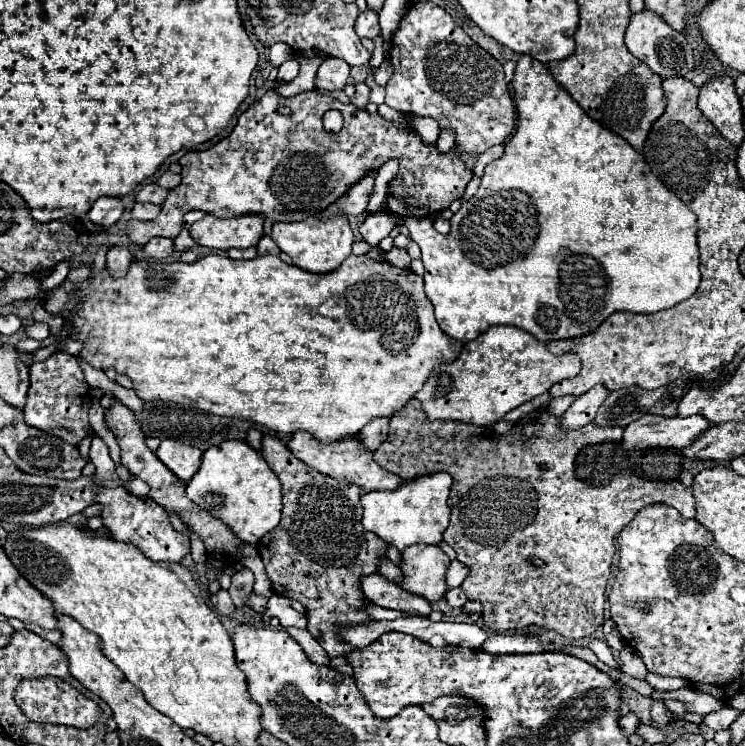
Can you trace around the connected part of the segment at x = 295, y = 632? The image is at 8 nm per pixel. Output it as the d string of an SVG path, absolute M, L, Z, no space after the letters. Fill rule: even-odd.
M285 627L285 631L303 647L303 651L307 653L307 657L313 661L313 663L319 663L319 665L329 665L329 657L327 653L323 651L323 647L319 645L319 641L307 631L307 629L297 629L297 627Z

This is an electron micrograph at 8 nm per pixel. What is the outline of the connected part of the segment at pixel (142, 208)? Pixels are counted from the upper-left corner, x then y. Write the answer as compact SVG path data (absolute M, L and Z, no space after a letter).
M135 203L135 207L131 209L133 219L155 219L159 213L161 213L161 207L153 203Z

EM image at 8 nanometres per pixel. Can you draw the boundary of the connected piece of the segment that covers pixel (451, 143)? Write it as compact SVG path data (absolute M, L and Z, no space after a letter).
M443 129L439 135L439 141L435 143L439 147L439 153L449 153L455 147L455 135L451 129Z

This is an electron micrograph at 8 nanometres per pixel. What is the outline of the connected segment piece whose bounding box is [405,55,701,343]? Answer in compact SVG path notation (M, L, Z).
M521 55L517 59L515 77L511 81L513 99L517 105L517 129L509 143L505 145L505 153L491 161L485 167L485 173L481 177L481 185L469 201L461 205L461 209L451 219L451 231L447 235L437 233L431 227L431 219L415 219L405 217L405 225L409 229L409 237L421 247L421 261L425 265L425 293L431 299L435 307L435 317L441 329L451 335L457 341L473 341L477 335L487 331L493 325L515 325L531 335L535 335L539 341L547 343L553 339L569 339L569 337L581 337L585 333L595 331L611 313L615 311L631 311L631 313L655 313L669 309L677 305L679 301L689 299L695 289L699 287L701 273L699 273L699 247L697 247L697 221L695 213L679 201L649 169L645 159L639 151L635 151L623 137L617 133L611 133L609 129L603 129L595 119L587 117L579 105L575 105L575 99L569 97L567 89L559 85L551 75L549 67L541 61L535 61L529 55Z

